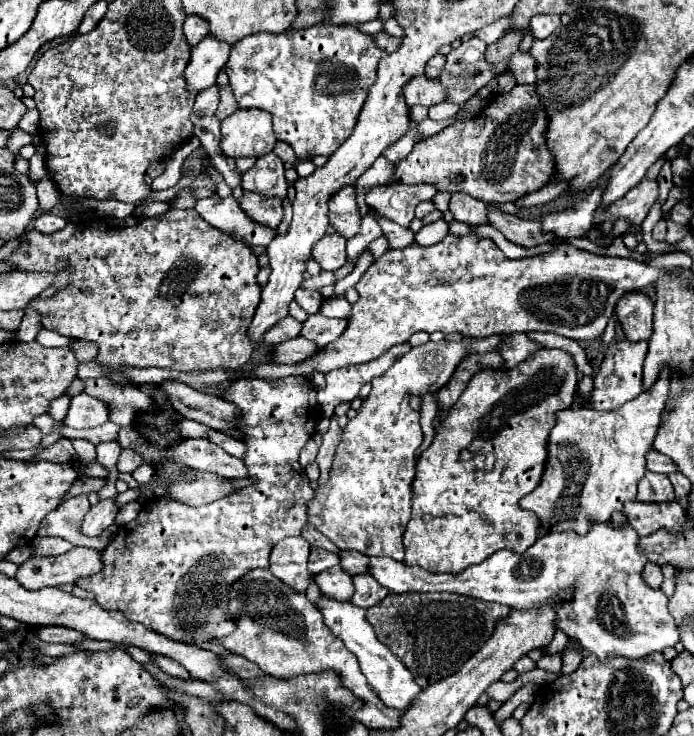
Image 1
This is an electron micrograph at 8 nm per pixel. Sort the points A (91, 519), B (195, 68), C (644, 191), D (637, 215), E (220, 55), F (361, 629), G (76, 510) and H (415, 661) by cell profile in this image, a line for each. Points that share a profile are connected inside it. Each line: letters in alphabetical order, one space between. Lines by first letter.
A
B E
C D
F
G
H

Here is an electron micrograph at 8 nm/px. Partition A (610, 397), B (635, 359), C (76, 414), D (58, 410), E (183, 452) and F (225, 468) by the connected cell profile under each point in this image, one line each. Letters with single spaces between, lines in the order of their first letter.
A B
C
D
E F

